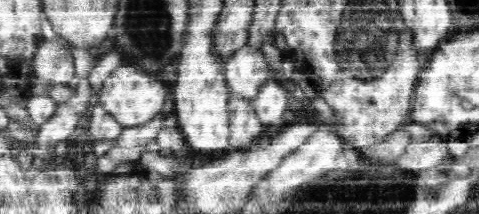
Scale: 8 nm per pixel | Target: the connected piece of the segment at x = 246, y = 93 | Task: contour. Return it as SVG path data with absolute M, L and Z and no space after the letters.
M245 47L224 65L225 87L233 99L252 103L260 89L273 78L263 54Z

